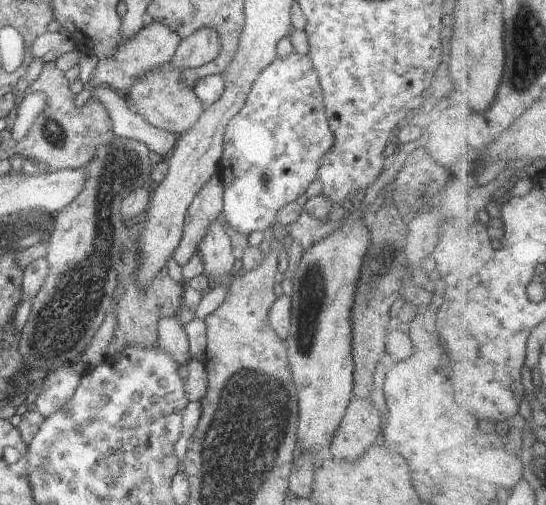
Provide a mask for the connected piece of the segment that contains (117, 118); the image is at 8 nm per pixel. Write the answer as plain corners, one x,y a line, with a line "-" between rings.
98,87
92,89
92,96
98,102
101,102
107,113
110,114
113,133
115,137
126,139
129,141
136,141
142,144
145,144
148,147
149,151
156,152
166,159
172,151
174,150
176,141
179,136
173,135
172,133
163,131
162,129
152,126
143,115
140,113
135,113
129,108
129,103
124,95
120,92
117,92
109,87

